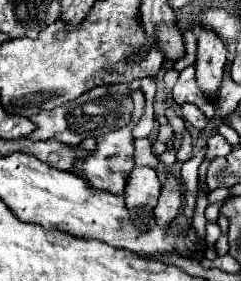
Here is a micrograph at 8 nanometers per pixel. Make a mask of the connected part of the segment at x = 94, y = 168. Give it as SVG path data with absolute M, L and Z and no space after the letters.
M134 91L130 95L130 99L134 101L134 115L132 115L130 127L126 127L126 129L122 127L122 129L112 131L108 135L100 135L96 151L88 159L84 159L84 163L80 163L80 169L82 169L80 177L90 187L96 187L96 189L102 189L102 191L110 191L110 193L124 193L124 185L126 185L124 175L128 175L134 169L134 159L132 159L132 153L134 153L132 129L140 121L140 115L142 115L142 109L144 109L144 95L142 95L142 91Z

